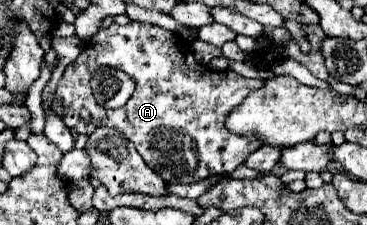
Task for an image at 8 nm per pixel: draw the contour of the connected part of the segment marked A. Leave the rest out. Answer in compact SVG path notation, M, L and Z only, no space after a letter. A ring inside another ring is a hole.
M131 22L127 26L111 24L109 28L99 30L89 42L85 42L79 58L67 66L63 78L57 84L51 108L65 122L65 126L69 130L73 130L75 134L91 134L99 126L119 130L121 134L125 134L125 138L129 138L135 144L137 152L143 156L147 166L153 168L167 184L169 182L189 184L189 182L197 182L197 180L203 180L213 174L231 174L237 166L245 164L245 158L253 150L257 150L261 146L261 142L257 142L257 138L241 138L237 134L229 134L229 130L225 130L225 118L229 116L233 106L241 104L249 92L261 88L263 84L265 84L263 80L249 80L249 78L235 74L233 70L217 72L209 66L199 64L193 56L189 40L183 40L179 34L167 32L159 26L141 24L141 22ZM97 66L121 68L123 72L127 72L131 78L137 80L137 88L125 106L121 106L117 110L107 110L97 104L91 84L89 84L91 74ZM81 108L87 108L91 112L91 116L93 116L91 124L81 122L81 118L79 118Z

